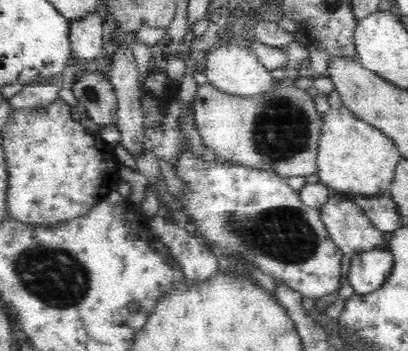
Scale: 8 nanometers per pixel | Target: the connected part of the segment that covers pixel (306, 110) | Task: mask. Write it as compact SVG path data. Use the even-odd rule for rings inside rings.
M286 67L283 79L273 79L273 89L253 97L231 95L221 91L212 83L206 82L198 86L194 108L196 126L204 142L212 147L218 155L235 161L239 166L258 170L273 171L284 178L307 177L317 172L317 141L321 135L323 124L321 112L315 105L315 98L306 89L297 85L299 67Z

